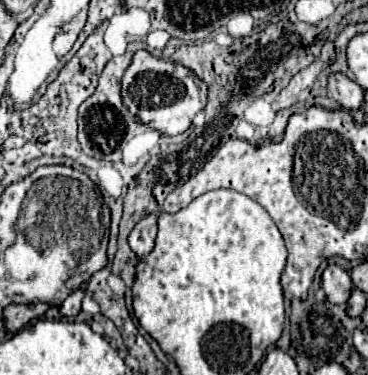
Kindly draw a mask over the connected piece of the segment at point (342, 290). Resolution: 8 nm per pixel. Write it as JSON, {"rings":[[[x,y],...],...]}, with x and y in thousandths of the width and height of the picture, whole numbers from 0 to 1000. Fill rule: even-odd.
{"rings":[[[891,704],[875,725],[875,773],[902,811],[935,811],[957,779],[957,741],[929,709]]]}

